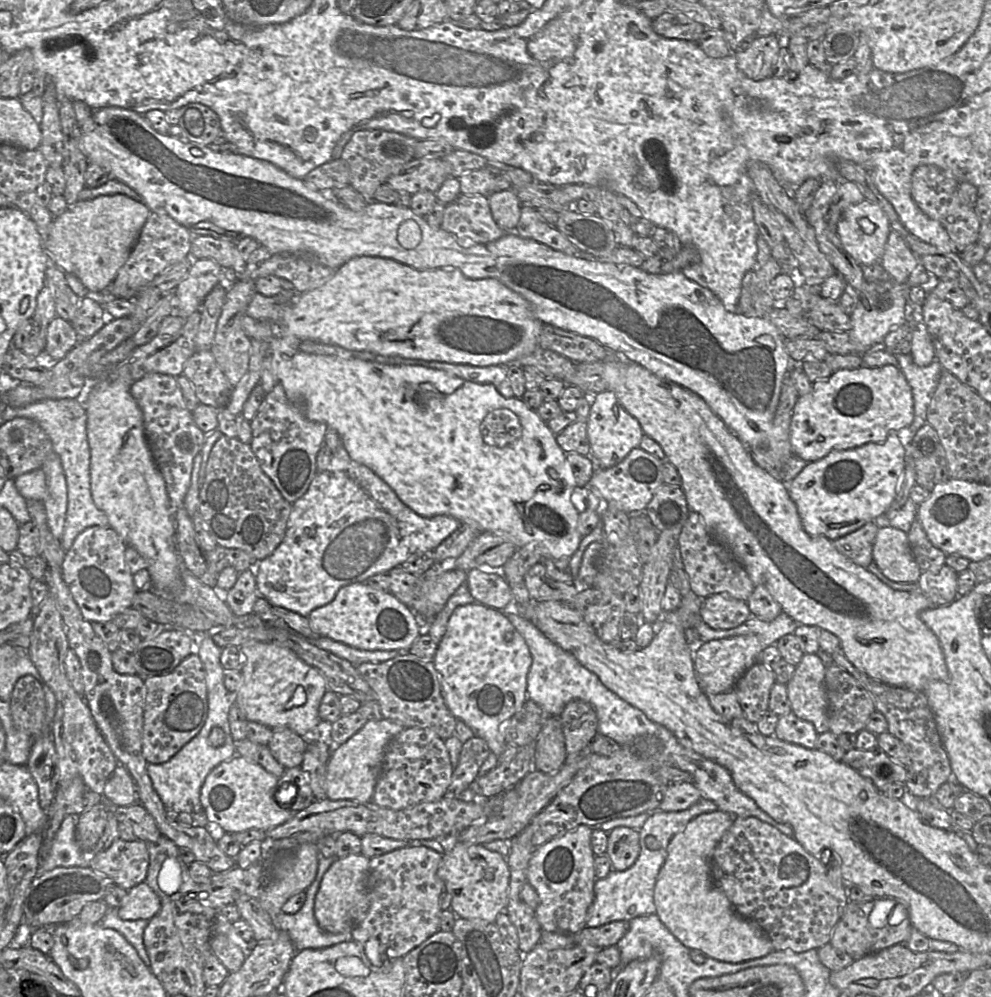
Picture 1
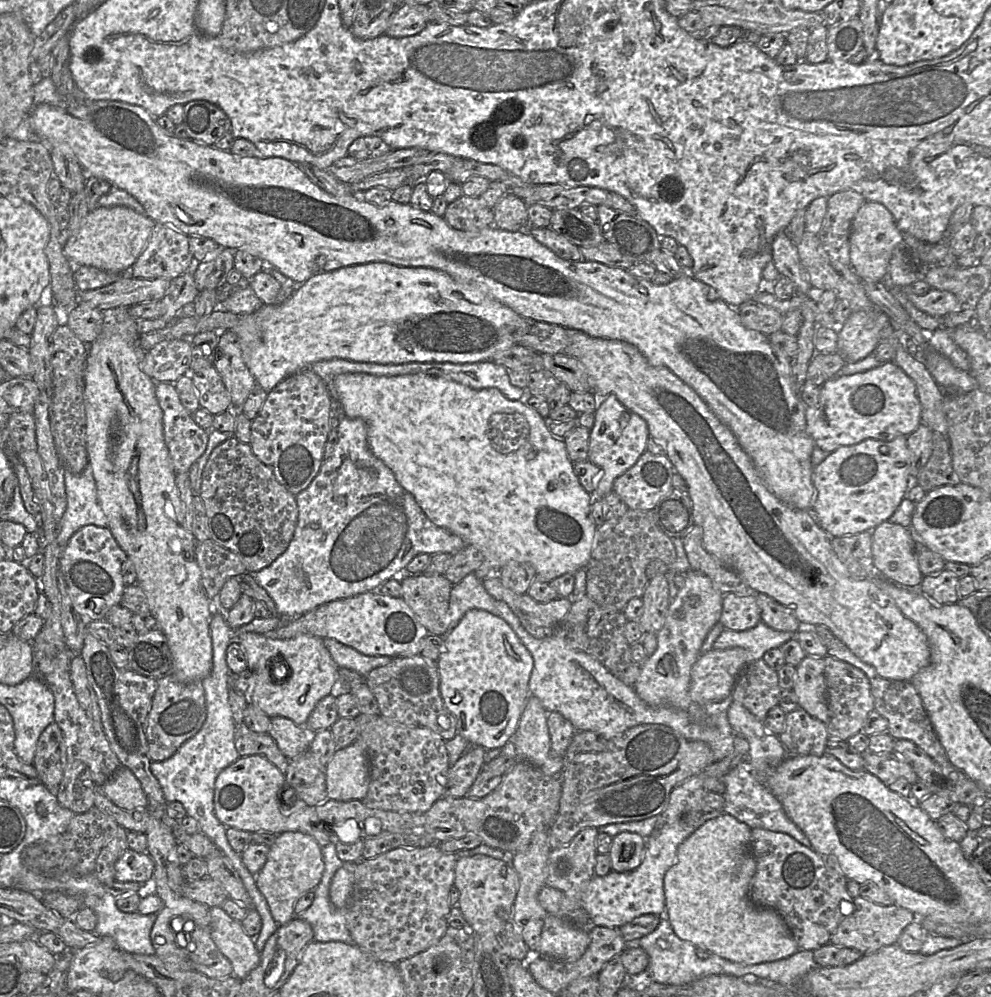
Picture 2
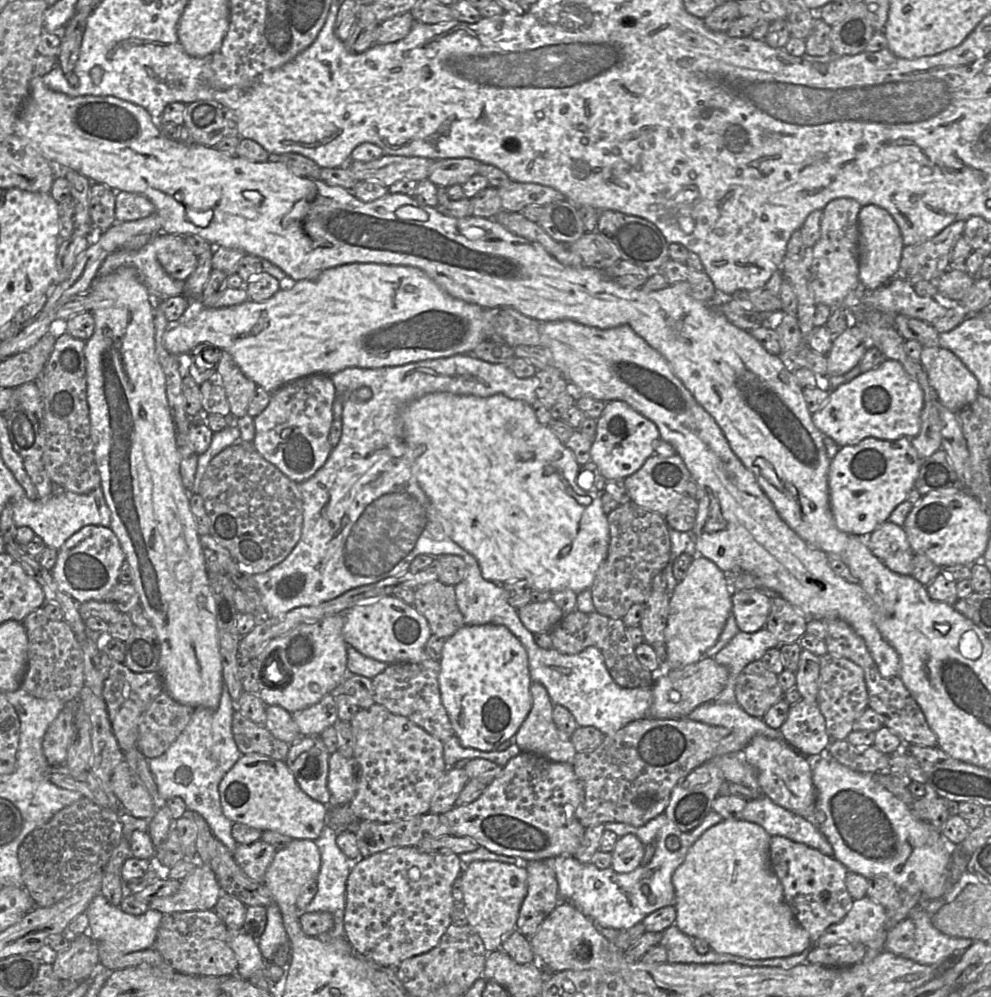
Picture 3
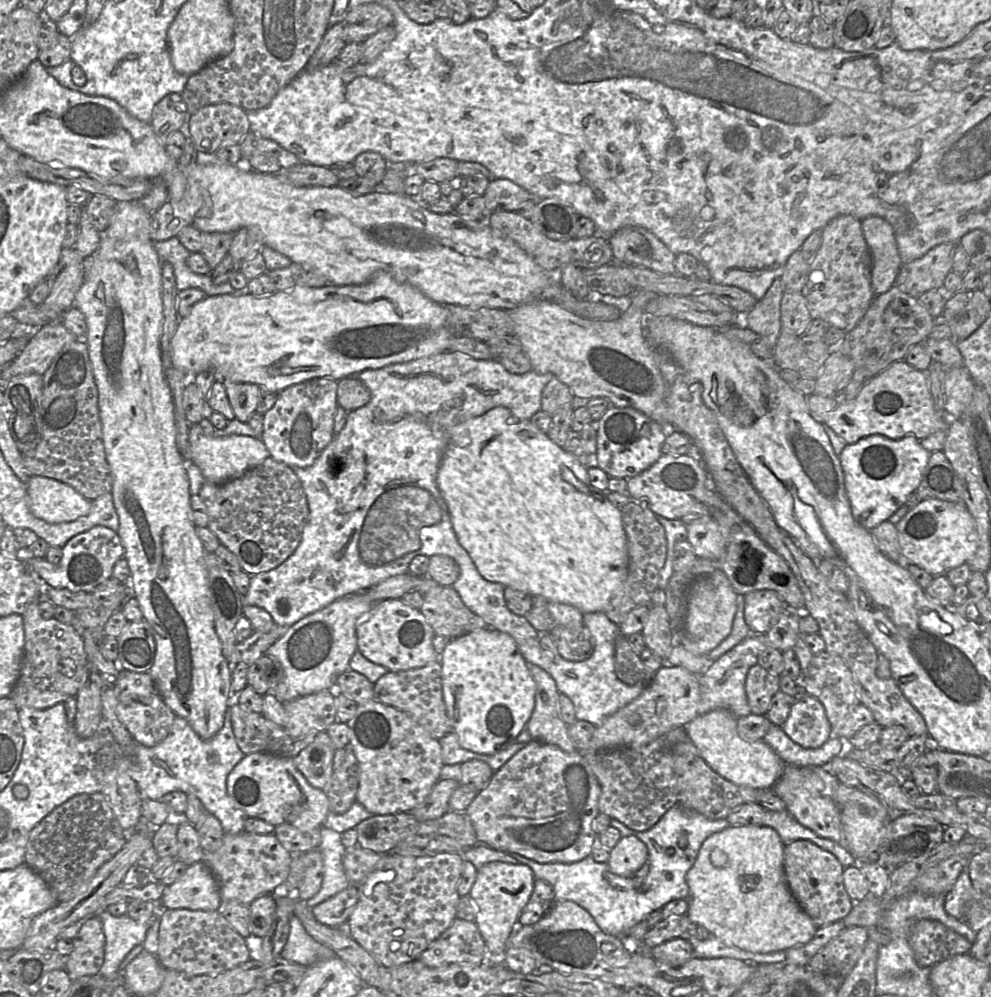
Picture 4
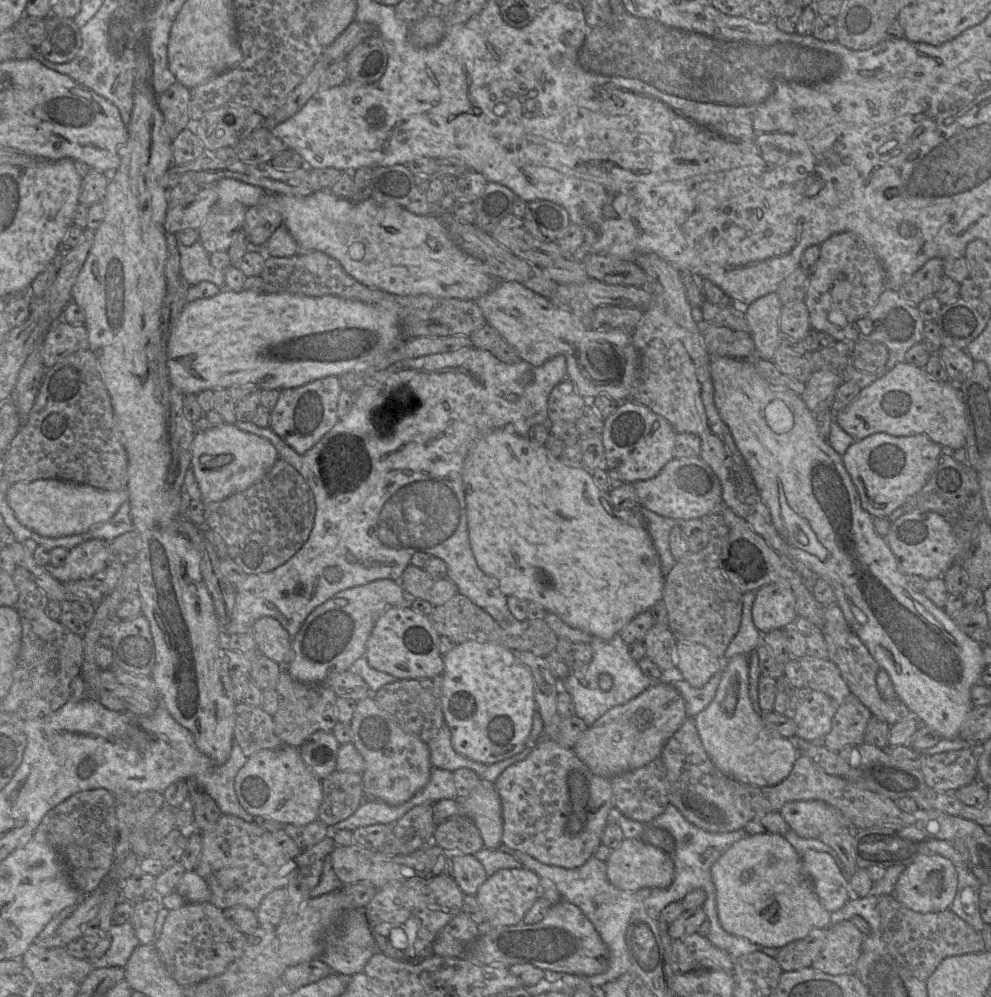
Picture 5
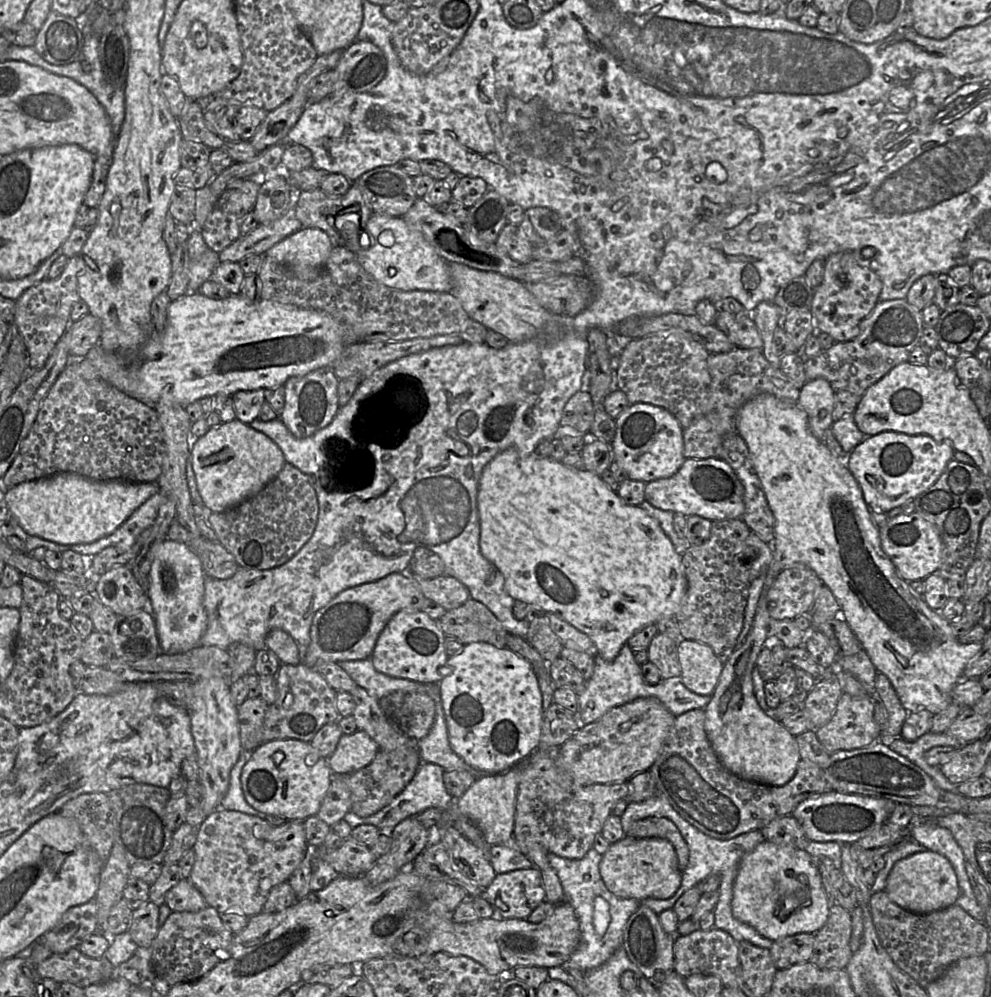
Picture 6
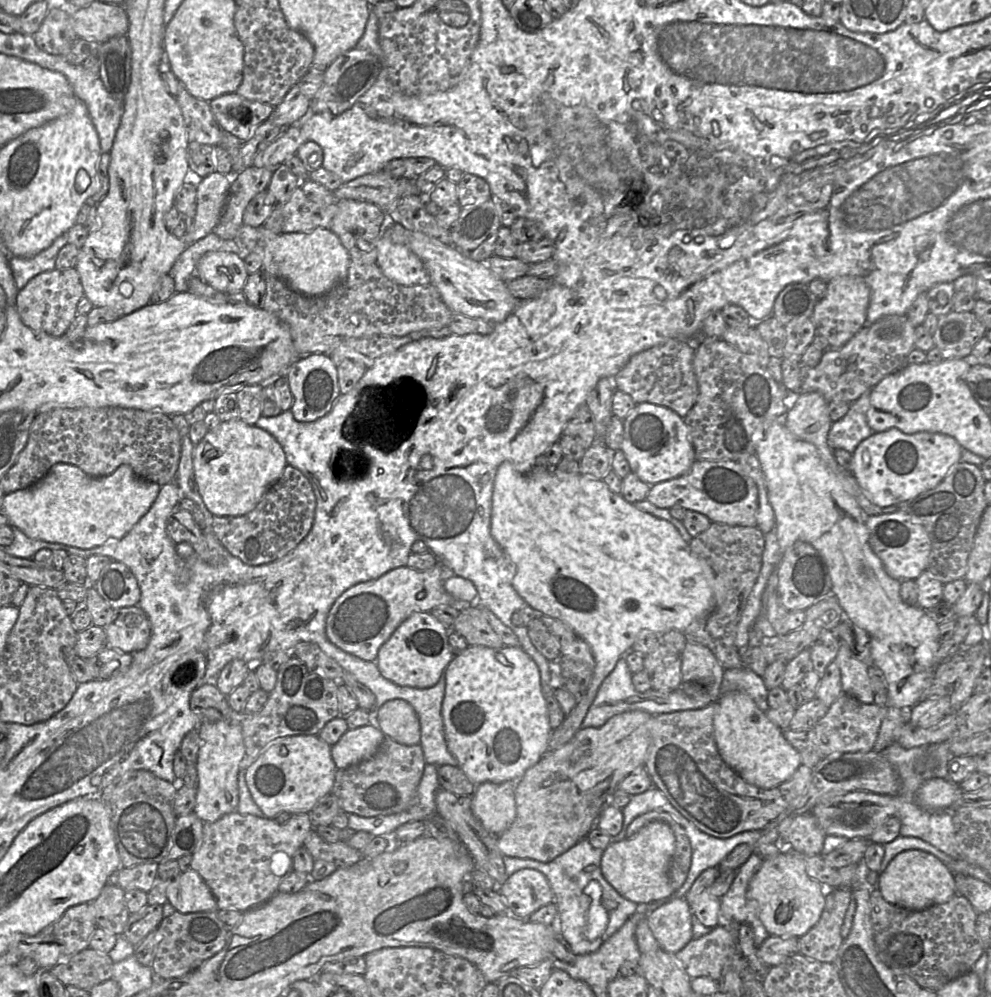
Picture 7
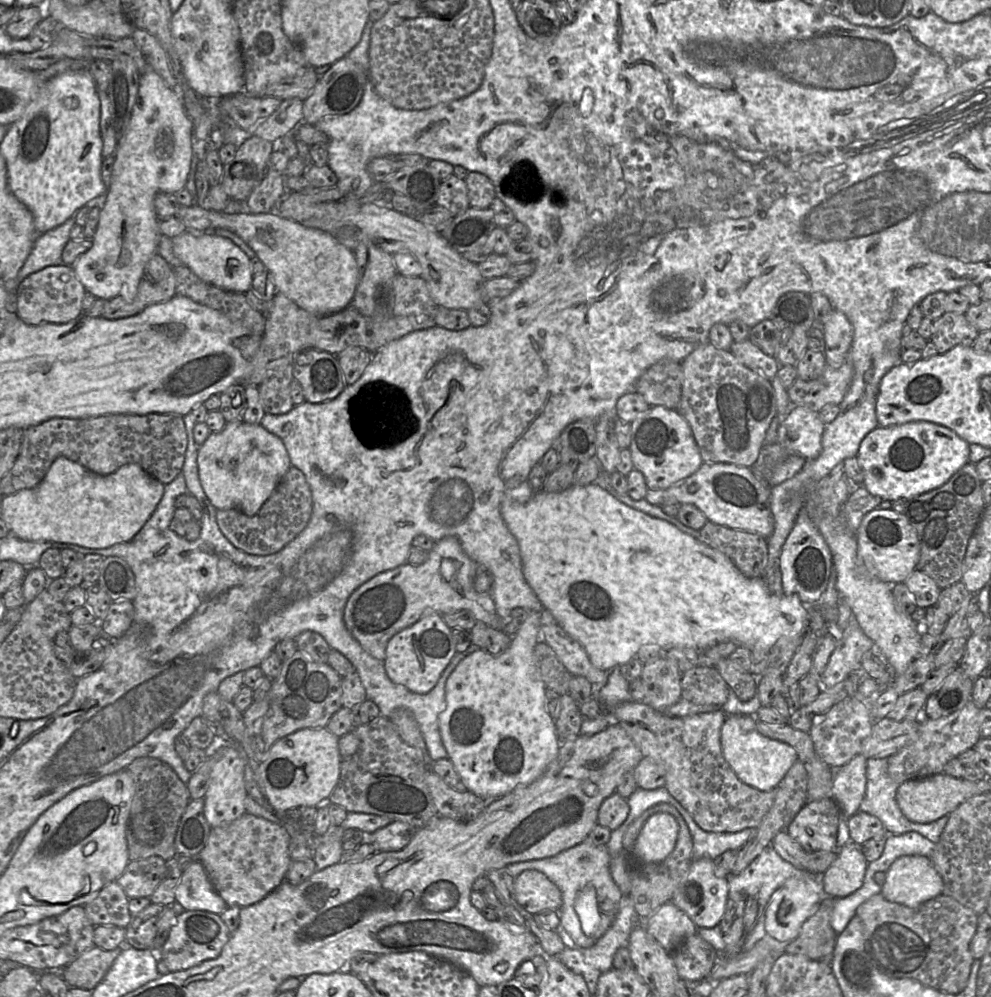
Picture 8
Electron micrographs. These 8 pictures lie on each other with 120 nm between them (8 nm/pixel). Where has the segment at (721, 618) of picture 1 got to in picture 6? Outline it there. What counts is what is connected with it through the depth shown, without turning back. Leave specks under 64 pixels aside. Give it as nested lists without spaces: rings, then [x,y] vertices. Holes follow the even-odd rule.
[[[791,565],[784,569],[767,591],[771,619],[794,620],[799,615],[809,614],[822,585],[817,574],[806,565]]]

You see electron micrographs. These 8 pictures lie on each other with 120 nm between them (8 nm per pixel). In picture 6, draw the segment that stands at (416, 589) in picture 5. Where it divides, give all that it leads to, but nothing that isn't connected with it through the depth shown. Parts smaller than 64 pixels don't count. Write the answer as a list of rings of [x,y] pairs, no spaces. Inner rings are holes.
[[[452,576],[432,579],[414,577],[423,595],[446,610],[454,609],[470,598],[468,589]]]

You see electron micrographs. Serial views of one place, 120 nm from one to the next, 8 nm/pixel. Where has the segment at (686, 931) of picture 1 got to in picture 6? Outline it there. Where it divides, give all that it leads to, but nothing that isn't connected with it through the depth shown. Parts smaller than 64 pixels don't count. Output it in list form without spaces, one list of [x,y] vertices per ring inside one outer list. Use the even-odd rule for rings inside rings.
[[[765,840],[740,860],[733,883],[732,915],[772,941],[799,933],[815,934],[826,923],[832,904],[822,884],[816,860],[803,849]]]

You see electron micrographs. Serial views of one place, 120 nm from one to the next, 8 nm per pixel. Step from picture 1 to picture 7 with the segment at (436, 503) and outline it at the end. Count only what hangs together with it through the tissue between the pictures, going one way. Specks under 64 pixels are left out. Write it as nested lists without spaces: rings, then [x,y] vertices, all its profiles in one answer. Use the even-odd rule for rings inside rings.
[[[505,461],[499,465],[494,479],[490,509],[490,532],[494,540],[516,565],[516,574],[512,580],[512,585],[517,593],[532,608],[547,616],[557,618],[572,627],[589,644],[595,659],[593,677],[586,693],[565,717],[562,724],[552,731],[548,742],[548,751],[563,746],[581,728],[583,719],[603,680],[612,672],[618,660],[632,649],[633,643],[640,632],[650,630],[659,635],[672,629],[684,632],[694,620],[707,614],[713,606],[713,571],[711,567],[692,552],[690,544],[682,538],[670,522],[639,510],[634,504],[627,502],[621,494],[612,492],[603,479],[596,479],[582,474],[562,473],[554,469],[543,473],[533,473],[531,470],[528,474],[520,474],[510,462]]]

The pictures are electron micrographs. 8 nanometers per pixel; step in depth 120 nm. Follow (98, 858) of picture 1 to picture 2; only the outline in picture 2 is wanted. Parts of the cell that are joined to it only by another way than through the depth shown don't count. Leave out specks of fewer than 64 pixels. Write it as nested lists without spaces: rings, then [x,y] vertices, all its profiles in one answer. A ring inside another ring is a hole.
[[[128,848],[115,863],[115,880],[151,884],[154,861],[147,853]]]

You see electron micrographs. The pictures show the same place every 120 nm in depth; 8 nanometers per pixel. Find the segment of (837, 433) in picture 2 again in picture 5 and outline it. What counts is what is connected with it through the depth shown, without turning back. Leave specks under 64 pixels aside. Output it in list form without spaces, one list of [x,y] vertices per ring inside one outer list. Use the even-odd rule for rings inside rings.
[[[906,361],[897,363],[883,377],[862,389],[846,409],[836,413],[836,422],[855,441],[880,432],[892,436],[923,434],[955,450],[966,448],[967,420],[961,389],[950,381],[934,380],[925,368]]]

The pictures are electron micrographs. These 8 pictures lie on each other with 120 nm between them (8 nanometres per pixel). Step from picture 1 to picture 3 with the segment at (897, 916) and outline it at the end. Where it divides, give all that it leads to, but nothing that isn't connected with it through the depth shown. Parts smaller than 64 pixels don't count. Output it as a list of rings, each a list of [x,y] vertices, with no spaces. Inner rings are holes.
[[[865,896],[853,900],[851,909],[838,923],[830,925],[812,947],[829,947],[840,942],[868,945],[884,932],[887,911]]]

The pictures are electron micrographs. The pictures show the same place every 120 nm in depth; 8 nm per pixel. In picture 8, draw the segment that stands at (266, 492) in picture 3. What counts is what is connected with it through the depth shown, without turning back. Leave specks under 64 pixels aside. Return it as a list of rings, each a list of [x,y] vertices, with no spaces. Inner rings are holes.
[[[291,466],[257,514],[247,516],[235,508],[217,510],[216,521],[222,534],[235,548],[247,554],[267,556],[279,552],[304,530],[312,509],[312,492],[305,475]]]

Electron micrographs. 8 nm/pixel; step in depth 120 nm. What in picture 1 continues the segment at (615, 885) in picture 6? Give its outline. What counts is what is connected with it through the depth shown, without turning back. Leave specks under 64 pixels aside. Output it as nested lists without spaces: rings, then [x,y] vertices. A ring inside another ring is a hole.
[[[616,827],[608,833],[606,855],[614,870],[625,871],[630,868],[639,853],[639,829]]]

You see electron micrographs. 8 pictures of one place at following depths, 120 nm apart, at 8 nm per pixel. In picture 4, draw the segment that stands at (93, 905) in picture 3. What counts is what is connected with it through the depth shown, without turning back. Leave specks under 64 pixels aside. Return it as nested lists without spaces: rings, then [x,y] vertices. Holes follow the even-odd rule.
[[[107,910],[96,916],[102,922],[105,935],[104,962],[99,974],[107,981],[120,981],[121,963],[133,948],[143,944],[152,920],[134,920],[126,914],[115,917]]]

